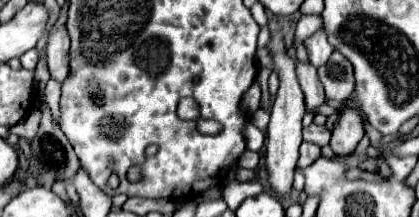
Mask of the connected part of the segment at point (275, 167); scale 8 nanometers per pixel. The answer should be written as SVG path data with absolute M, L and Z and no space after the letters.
M281 30L271 36L271 40L267 42L267 48L271 52L273 72L277 72L277 76L279 76L279 90L277 90L277 98L271 106L265 166L267 166L267 182L269 182L271 192L277 198L285 198L293 188L293 174L295 174L295 164L297 164L297 156L299 156L297 150L299 150L299 144L303 142L301 120L305 116L305 102L303 102L303 92L299 86L299 80L297 80L297 60L293 56L289 56L289 50L283 42Z

